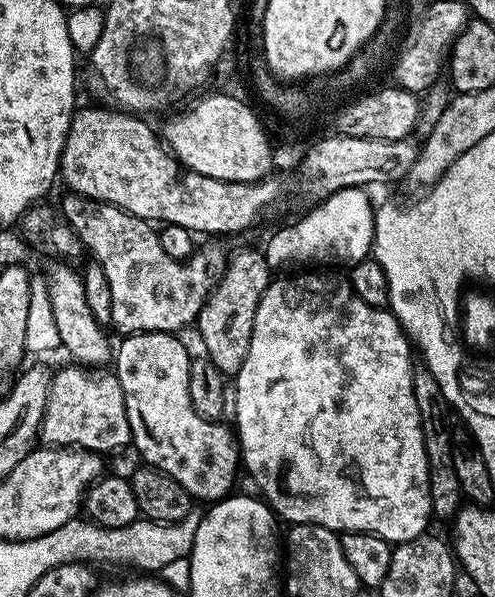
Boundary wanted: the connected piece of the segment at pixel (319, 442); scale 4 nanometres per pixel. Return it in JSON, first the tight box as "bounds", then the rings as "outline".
{"bounds":[234,272,432,544],"outline":[[[296,272],[293,278],[276,278],[273,277],[268,283],[266,292],[262,296],[262,300],[258,304],[258,316],[254,316],[254,332],[250,336],[250,352],[246,356],[246,360],[242,364],[242,368],[234,375],[236,382],[236,394],[234,390],[234,410],[236,406],[236,422],[234,421],[234,433],[238,439],[238,445],[242,455],[242,466],[250,477],[256,481],[256,486],[261,490],[263,501],[272,507],[273,511],[281,519],[285,518],[285,523],[295,524],[297,522],[309,522],[315,526],[325,526],[327,530],[337,532],[370,532],[382,536],[387,542],[399,544],[409,542],[420,537],[429,529],[428,522],[432,518],[432,505],[430,504],[430,476],[428,475],[428,461],[426,460],[426,448],[422,440],[422,424],[418,416],[418,400],[414,400],[414,384],[412,383],[412,375],[414,373],[414,365],[412,366],[412,350],[410,339],[405,334],[404,329],[400,327],[400,322],[394,317],[391,309],[371,306],[366,304],[366,300],[362,300],[362,296],[358,296],[354,292],[351,281],[347,277],[344,278],[340,274],[304,274],[308,272]]]}

